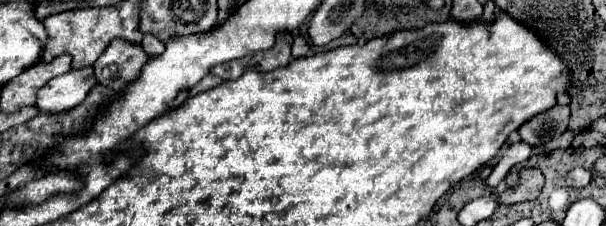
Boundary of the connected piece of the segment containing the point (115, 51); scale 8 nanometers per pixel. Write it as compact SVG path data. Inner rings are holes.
M114 38L94 64L96 78L102 86L110 90L120 90L120 86L136 78L146 60L148 54L140 44L128 42L124 38Z

